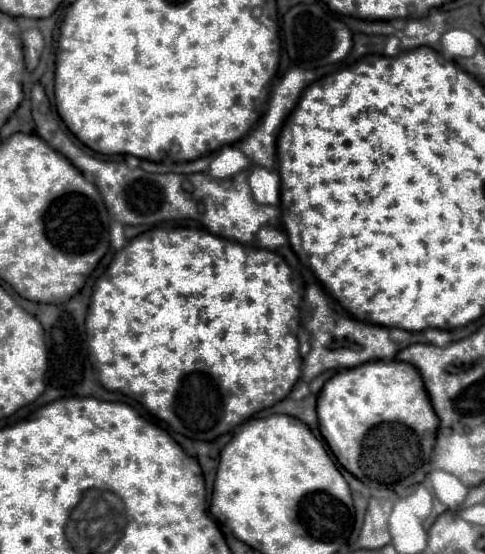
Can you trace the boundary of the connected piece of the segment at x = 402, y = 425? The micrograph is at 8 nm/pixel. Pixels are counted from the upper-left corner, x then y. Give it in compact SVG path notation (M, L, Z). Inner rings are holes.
M375 360L337 372L317 398L319 432L339 464L365 486L395 490L399 482L425 472L439 428L421 374L399 360Z

